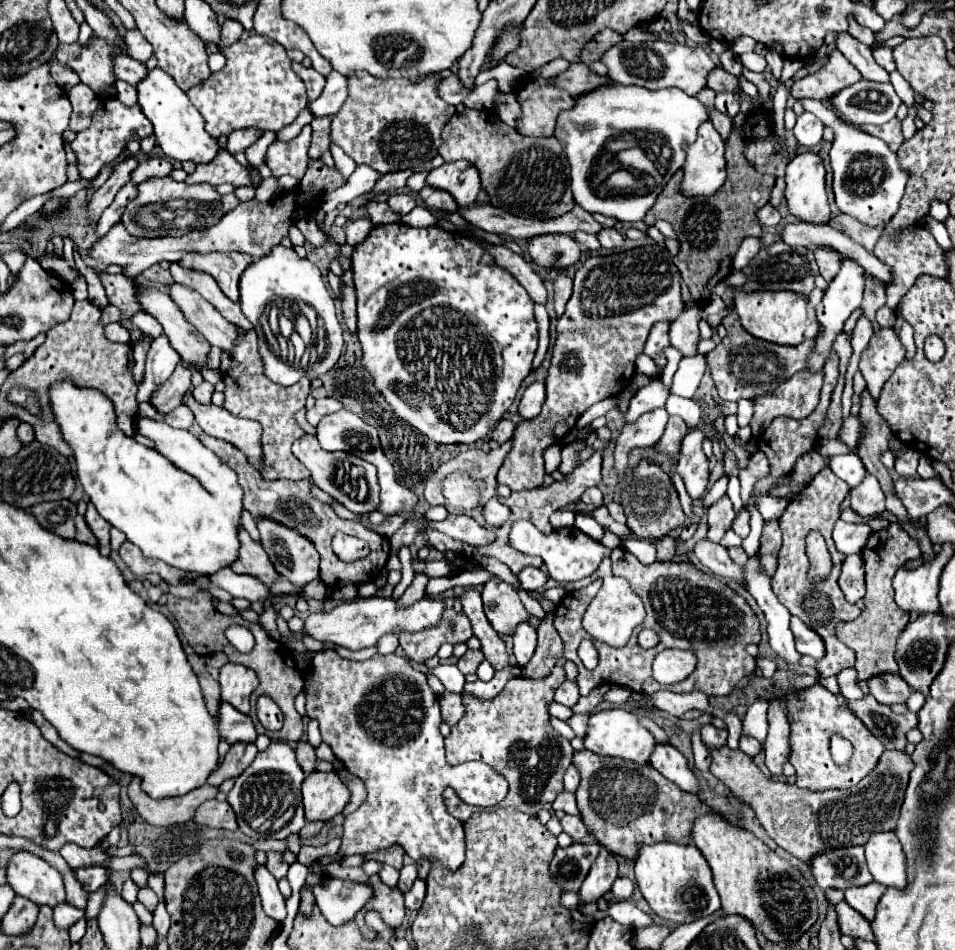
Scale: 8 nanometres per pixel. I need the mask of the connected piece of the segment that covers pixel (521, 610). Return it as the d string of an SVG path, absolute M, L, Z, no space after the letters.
M492 576L482 588L484 612L492 628L500 634L514 634L518 622L530 618L524 604L518 598L514 586L506 584L500 576Z

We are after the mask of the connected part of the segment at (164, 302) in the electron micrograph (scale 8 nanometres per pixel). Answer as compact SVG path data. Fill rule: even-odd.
M138 284L138 300L144 312L158 318L164 334L170 340L170 346L178 350L180 358L186 364L194 366L198 372L204 372L208 368L206 362L210 354L210 342L206 342L206 338L202 338L202 334L198 334L198 330L194 330L186 318L182 318L182 312L178 306L174 306L172 298L164 292Z

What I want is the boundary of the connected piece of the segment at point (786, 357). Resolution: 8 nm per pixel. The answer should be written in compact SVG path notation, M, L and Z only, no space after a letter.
M734 312L724 316L722 324L728 330L726 338L722 340L720 346L716 346L712 352L706 354L714 384L722 400L732 402L738 402L740 398L756 400L764 394L774 392L782 382L786 382L796 372L806 368L806 356L810 356L810 346L814 346L814 340L802 342L802 346L778 346L774 342L762 342L760 338L754 338L742 328Z

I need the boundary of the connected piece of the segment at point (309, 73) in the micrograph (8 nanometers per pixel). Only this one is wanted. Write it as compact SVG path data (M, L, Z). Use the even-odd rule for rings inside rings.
M292 62L292 70L304 80L304 84L306 84L306 90L308 90L308 100L312 102L312 100L316 100L320 94L322 94L322 90L324 90L324 76L322 74L318 74L314 68L304 68L302 64L298 64L298 62Z

